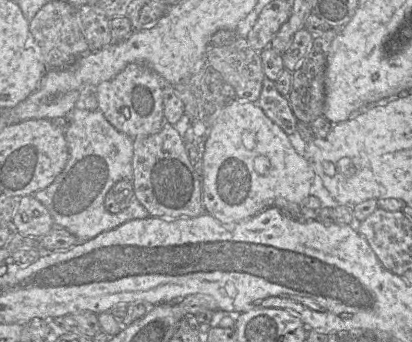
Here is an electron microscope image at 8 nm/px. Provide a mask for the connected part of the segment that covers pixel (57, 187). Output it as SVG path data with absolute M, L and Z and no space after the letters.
M75 107L70 113L68 125L64 131L69 150L68 162L64 170L49 186L33 194L48 209L56 227L65 228L75 235L79 242L84 242L129 220L149 217L149 213L135 196L130 204L119 213L111 213L105 208L105 196L110 188L119 180L132 181L133 179L133 138L113 127L100 109L89 111Z

